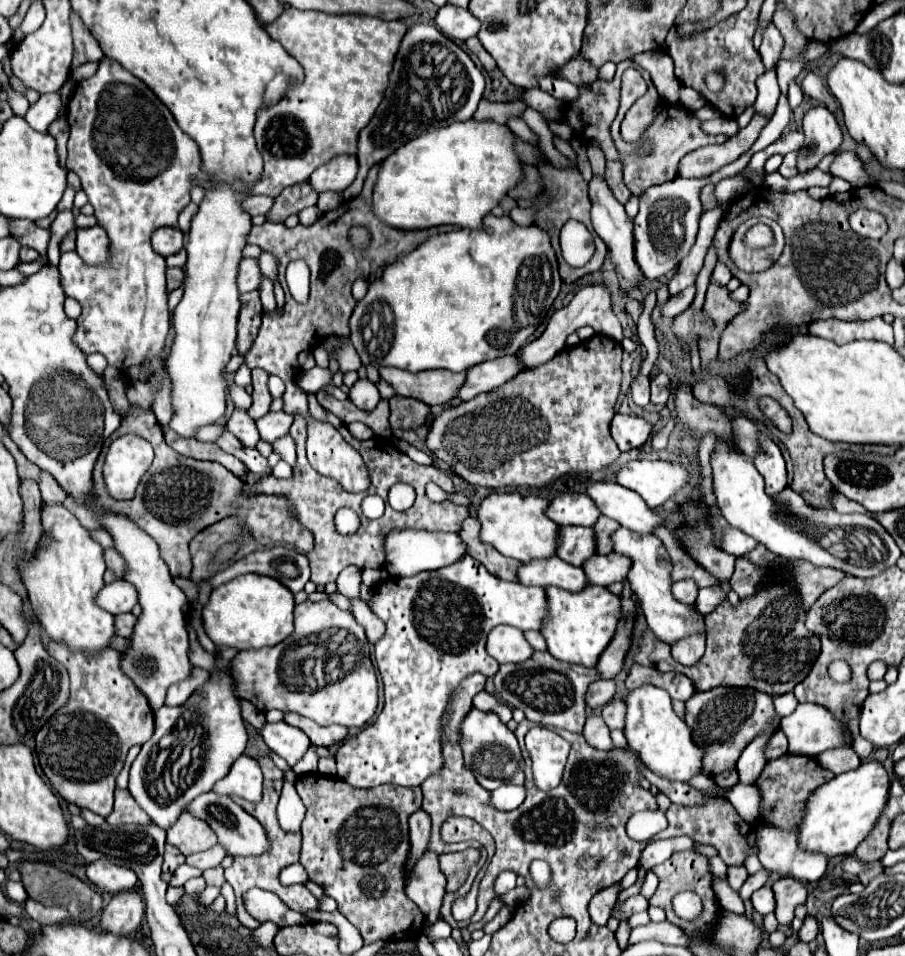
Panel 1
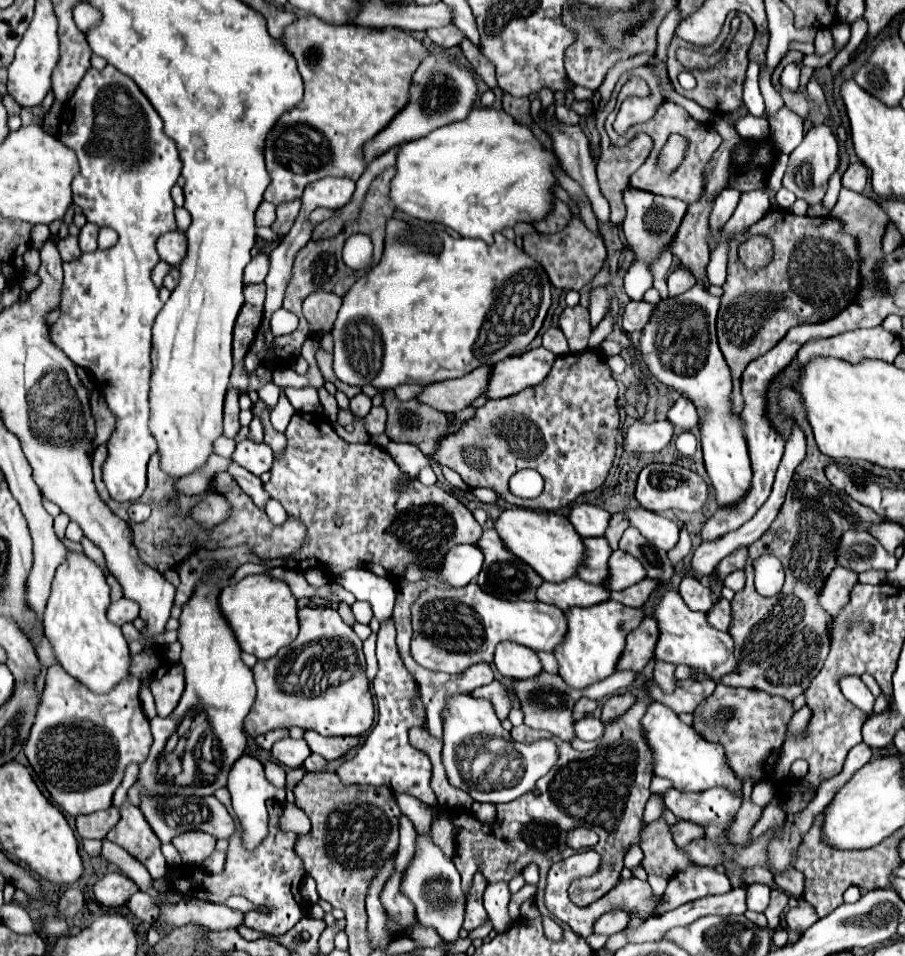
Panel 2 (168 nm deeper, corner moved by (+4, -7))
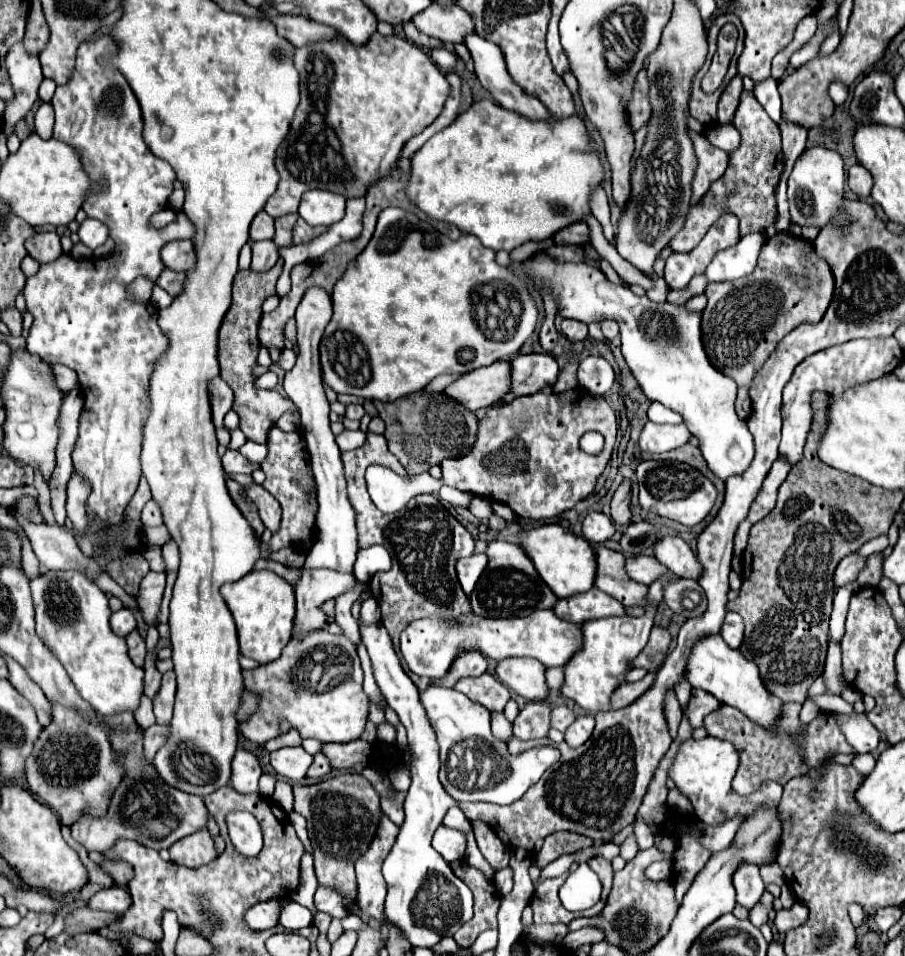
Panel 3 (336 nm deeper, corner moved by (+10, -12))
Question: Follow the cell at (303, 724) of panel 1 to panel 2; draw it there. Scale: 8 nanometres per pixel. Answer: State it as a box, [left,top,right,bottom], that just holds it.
[305,731,359,761]

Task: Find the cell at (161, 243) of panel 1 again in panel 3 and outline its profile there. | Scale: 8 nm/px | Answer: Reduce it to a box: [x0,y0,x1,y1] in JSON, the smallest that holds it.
[161,240,195,272]

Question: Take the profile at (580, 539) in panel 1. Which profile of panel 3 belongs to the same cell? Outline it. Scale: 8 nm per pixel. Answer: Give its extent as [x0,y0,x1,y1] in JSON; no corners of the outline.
[595,546,647,606]

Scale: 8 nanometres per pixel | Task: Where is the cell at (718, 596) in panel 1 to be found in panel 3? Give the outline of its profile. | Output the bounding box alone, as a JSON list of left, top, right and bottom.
[721,612,743,648]

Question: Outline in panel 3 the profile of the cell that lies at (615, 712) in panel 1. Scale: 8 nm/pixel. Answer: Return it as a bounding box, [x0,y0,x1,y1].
[613,674,655,710]

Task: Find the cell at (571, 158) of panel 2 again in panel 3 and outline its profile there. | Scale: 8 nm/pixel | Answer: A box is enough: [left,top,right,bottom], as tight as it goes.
[465,34,549,120]

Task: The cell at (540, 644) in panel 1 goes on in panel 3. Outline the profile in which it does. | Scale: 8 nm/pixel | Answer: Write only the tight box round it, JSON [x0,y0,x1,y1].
[547,668,565,692]

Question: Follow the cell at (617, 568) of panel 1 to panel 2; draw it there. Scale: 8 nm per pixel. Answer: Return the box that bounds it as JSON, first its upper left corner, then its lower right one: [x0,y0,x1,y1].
[603,549,645,591]

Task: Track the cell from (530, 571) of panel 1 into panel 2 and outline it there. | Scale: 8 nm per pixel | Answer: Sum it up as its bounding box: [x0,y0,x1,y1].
[537,577,609,611]

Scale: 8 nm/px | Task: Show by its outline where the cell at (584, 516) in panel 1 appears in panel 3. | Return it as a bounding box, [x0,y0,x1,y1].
[583,512,615,544]

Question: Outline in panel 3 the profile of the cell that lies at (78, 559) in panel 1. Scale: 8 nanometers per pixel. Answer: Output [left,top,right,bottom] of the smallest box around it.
[31,570,143,716]

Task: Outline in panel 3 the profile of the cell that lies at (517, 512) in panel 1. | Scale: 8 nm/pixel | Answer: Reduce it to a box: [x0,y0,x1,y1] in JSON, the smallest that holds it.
[519,524,597,598]

